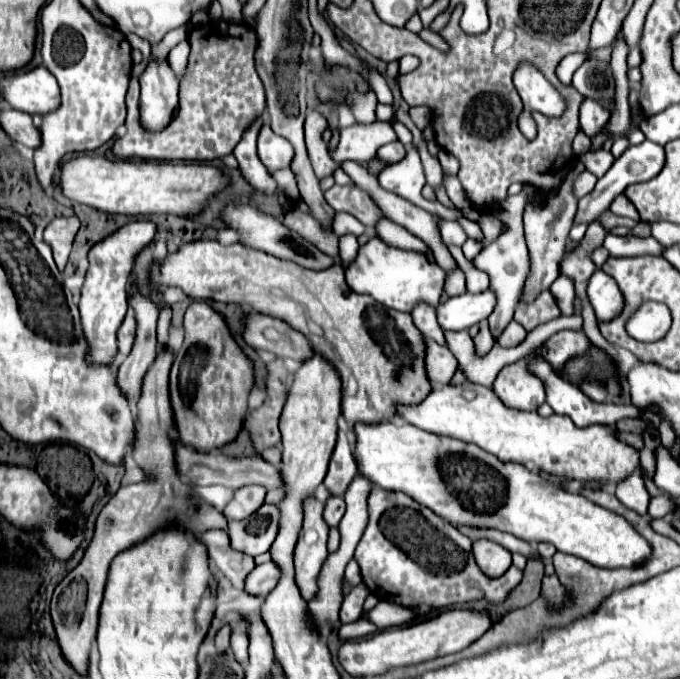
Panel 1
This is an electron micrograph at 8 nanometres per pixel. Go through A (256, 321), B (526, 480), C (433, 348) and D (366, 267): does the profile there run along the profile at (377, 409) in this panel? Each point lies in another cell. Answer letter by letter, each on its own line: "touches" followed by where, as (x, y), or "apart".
A: touches (289, 326)
B: touches (371, 423)
C: touches (425, 365)
D: touches (372, 296)

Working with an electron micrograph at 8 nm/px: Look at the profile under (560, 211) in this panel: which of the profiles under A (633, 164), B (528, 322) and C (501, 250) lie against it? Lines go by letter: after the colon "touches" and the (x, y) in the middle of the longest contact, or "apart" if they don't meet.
A: touches (576, 211)
B: touches (534, 298)
C: touches (528, 252)

